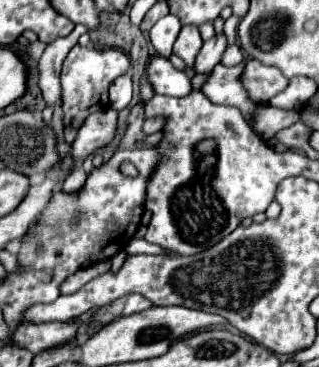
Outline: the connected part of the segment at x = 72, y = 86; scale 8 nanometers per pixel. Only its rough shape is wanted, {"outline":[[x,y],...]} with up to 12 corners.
{"outline":[[75,45],[61,71],[65,141],[109,107],[109,85],[127,73],[119,49]]}

